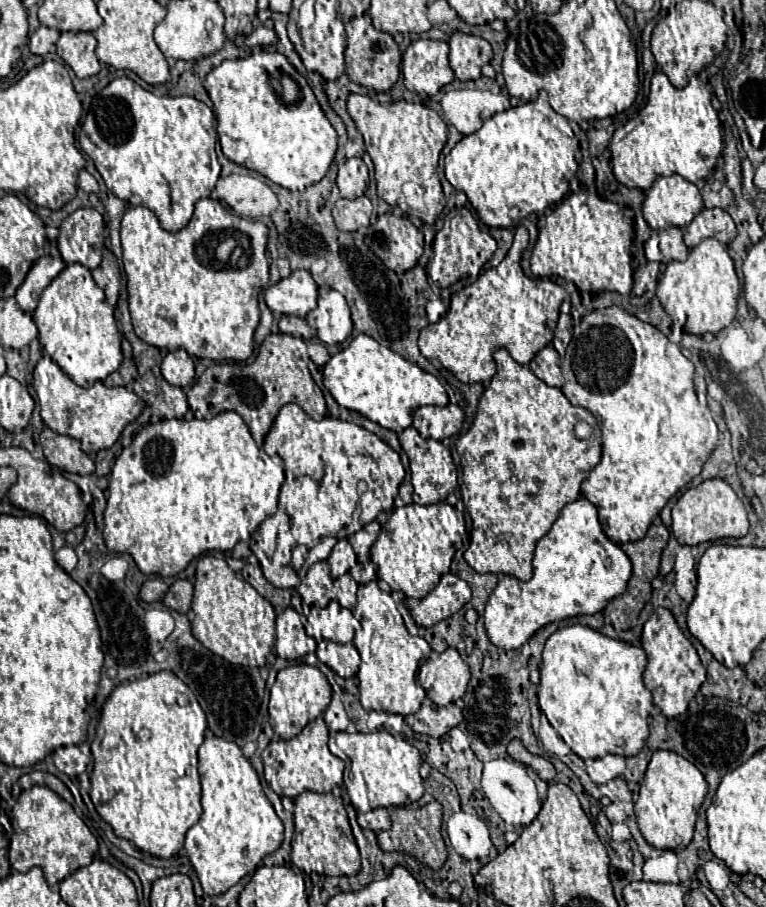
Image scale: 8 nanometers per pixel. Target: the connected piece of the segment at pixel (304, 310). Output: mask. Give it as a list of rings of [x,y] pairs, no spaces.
[[[294,270],[288,278],[282,278],[278,284],[270,286],[266,292],[264,292],[264,300],[268,304],[268,308],[272,312],[278,312],[278,314],[290,314],[290,316],[300,316],[304,318],[310,310],[314,310],[316,306],[316,282],[312,278],[312,274],[308,270]]]

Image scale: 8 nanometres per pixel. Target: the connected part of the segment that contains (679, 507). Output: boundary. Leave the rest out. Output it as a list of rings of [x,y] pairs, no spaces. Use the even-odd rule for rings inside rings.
[[[720,478],[706,480],[688,488],[672,506],[672,534],[678,544],[696,546],[700,542],[712,542],[718,538],[742,538],[748,534],[748,516],[742,500]]]

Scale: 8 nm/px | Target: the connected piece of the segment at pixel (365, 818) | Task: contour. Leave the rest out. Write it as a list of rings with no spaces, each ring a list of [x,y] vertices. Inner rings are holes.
[[[376,808],[367,813],[360,813],[357,822],[363,830],[378,832],[391,828],[391,818],[386,808]]]

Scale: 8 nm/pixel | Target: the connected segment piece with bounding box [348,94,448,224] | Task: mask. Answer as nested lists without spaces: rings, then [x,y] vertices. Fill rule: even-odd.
[[[362,94],[348,96],[348,114],[366,140],[366,152],[370,154],[376,170],[374,178],[378,184],[378,196],[392,206],[400,206],[404,212],[412,212],[404,200],[402,184],[408,180],[418,182],[426,192],[426,212],[418,210],[418,218],[424,224],[434,224],[446,204],[441,182],[436,176],[440,152],[448,140],[446,122],[424,104],[410,104],[402,100],[382,106]]]

